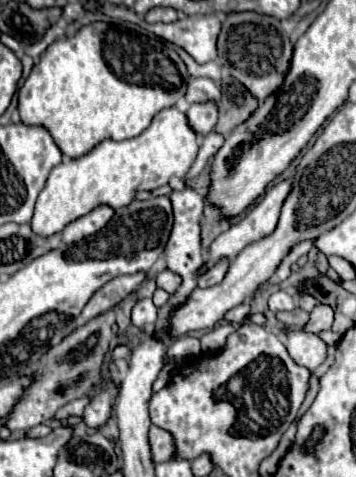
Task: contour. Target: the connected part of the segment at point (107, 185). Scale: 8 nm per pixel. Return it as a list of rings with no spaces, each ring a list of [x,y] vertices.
[[[168,107],[162,109],[150,123],[150,127],[146,131],[142,131],[138,137],[134,139],[124,139],[124,141],[112,141],[112,139],[104,139],[102,143],[98,143],[96,147],[92,147],[86,155],[76,157],[76,159],[64,159],[58,167],[54,167],[50,171],[50,177],[46,181],[46,187],[42,189],[42,193],[38,195],[36,201],[36,209],[34,209],[34,217],[32,217],[32,229],[38,235],[54,235],[60,233],[70,221],[90,213],[94,207],[106,203],[112,209],[118,207],[126,207],[128,203],[134,201],[134,195],[138,191],[152,191],[160,185],[168,185],[168,181],[172,177],[182,179],[190,165],[194,163],[198,153],[198,133],[188,125],[186,113],[178,111],[176,107]]]

